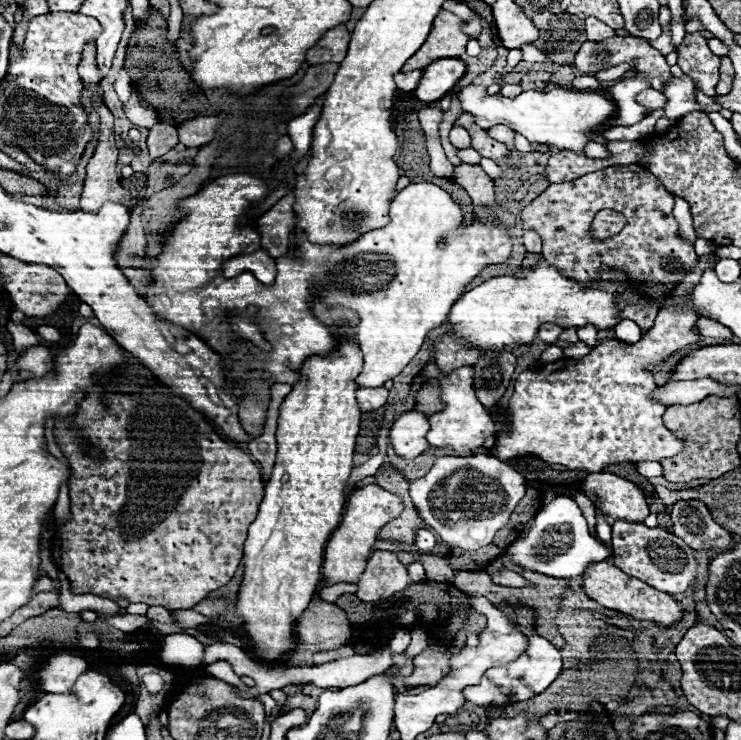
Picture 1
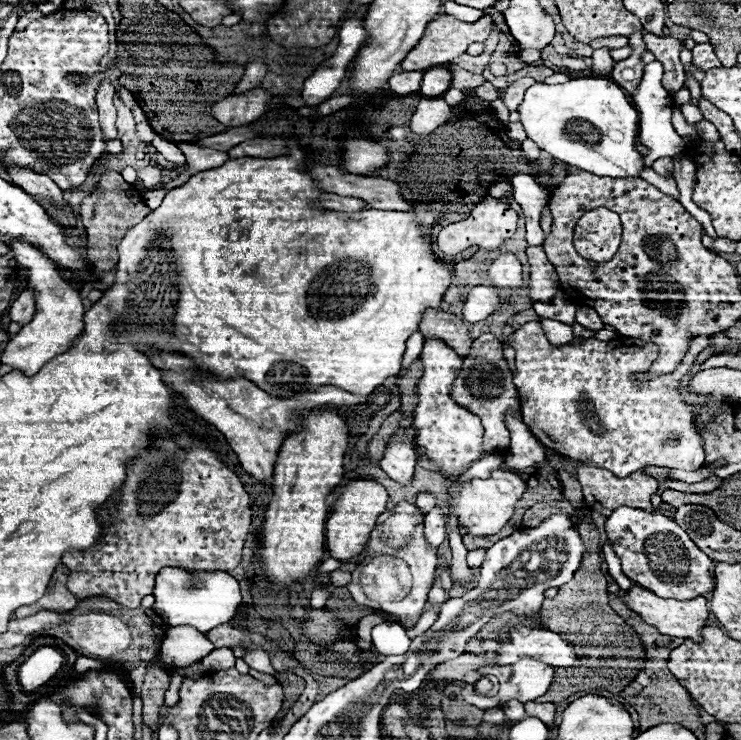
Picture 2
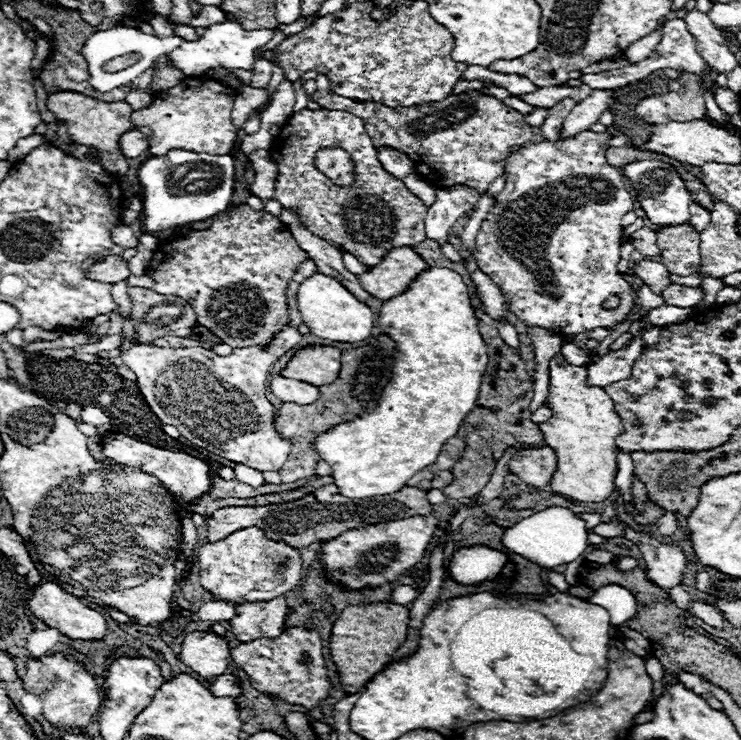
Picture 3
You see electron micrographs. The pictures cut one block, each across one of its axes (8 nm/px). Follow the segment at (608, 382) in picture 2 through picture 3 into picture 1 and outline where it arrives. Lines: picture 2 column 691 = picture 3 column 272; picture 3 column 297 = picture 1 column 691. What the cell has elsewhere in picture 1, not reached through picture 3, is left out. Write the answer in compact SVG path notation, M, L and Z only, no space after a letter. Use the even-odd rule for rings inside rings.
M715 253L700 258L700 262L696 263L690 273L684 277L682 284L676 288L674 298L672 298L674 304L668 304L658 312L654 326L648 330L648 334L640 342L626 344L620 340L608 340L608 342L602 342L600 346L596 346L588 356L584 356L580 360L562 358L556 362L540 364L536 370L532 370L532 368L524 370L516 378L516 384L514 384L514 394L510 398L508 412L506 412L506 430L502 430L498 434L498 440L496 440L494 448L490 450L490 454L496 456L498 460L506 462L514 456L532 452L532 454L542 456L548 462L564 464L568 470L578 468L578 470L594 472L584 478L582 492L596 504L596 508L614 520L642 522L650 514L644 492L634 482L620 478L616 474L610 474L610 472L602 472L602 470L610 464L622 464L622 462L644 462L644 460L660 462L664 458L674 458L674 456L678 456L678 452L684 450L684 442L662 424L662 414L664 414L666 406L658 404L658 400L652 398L656 384L654 384L654 370L650 370L650 368L660 366L670 354L698 342L700 334L692 330L698 316L692 310L692 306L678 306L678 302L688 300L688 294L692 292L694 284L700 280L704 268L714 268L718 260L720 257ZM713 256L715 261L711 263L710 259Z

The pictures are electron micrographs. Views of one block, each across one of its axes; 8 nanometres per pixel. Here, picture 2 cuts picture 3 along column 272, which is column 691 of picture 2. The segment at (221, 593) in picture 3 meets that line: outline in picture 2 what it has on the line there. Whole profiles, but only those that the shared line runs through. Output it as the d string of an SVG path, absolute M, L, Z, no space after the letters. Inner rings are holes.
M620 506L606 520L606 534L614 552L620 556L624 574L638 586L662 598L676 600L692 600L714 590L714 578L710 576L712 560L668 516Z

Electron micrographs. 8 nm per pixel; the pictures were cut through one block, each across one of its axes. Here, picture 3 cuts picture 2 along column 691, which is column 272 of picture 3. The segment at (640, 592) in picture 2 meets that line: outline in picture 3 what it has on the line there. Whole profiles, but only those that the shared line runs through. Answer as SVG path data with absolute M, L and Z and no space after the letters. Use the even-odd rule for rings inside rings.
M280 596L270 602L242 602L236 606L236 612L236 618L230 620L230 630L240 642L250 642L280 636L290 608Z

